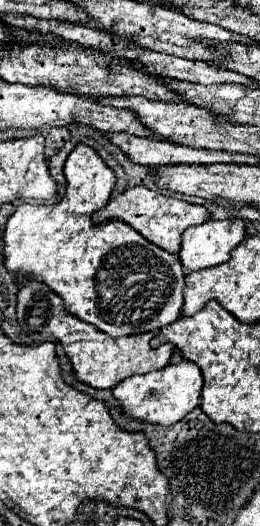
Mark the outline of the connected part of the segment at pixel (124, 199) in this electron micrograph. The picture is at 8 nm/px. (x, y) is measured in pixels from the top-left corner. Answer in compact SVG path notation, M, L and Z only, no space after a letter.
M133 187L133 189L127 189L127 191L119 193L101 211L97 211L93 215L93 223L107 223L111 219L121 219L123 223L131 225L137 233L141 233L153 245L157 245L157 247L175 255L181 247L183 231L187 227L205 223L209 219L209 213L201 205L191 205L187 201L179 201L175 197L169 197L169 195L159 195L159 193L155 193L147 187Z

